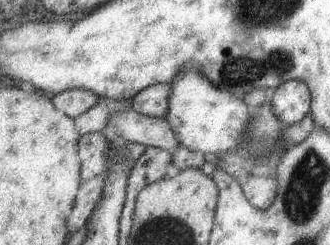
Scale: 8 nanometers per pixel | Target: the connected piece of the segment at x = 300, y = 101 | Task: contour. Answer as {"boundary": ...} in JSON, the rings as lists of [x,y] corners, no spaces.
{"boundary":[[[289,80],[276,87],[271,97],[271,111],[286,127],[298,123],[310,112],[310,93],[299,80]]]}

